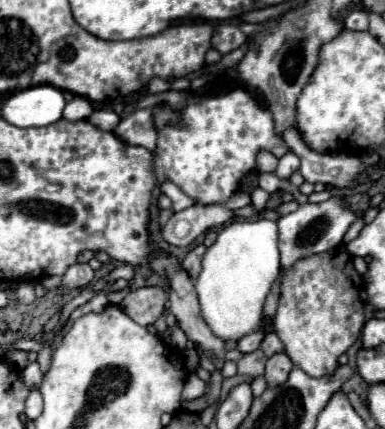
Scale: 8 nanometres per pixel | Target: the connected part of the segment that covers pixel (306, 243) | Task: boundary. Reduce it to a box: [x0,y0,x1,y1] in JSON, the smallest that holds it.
[279,195,357,267]

